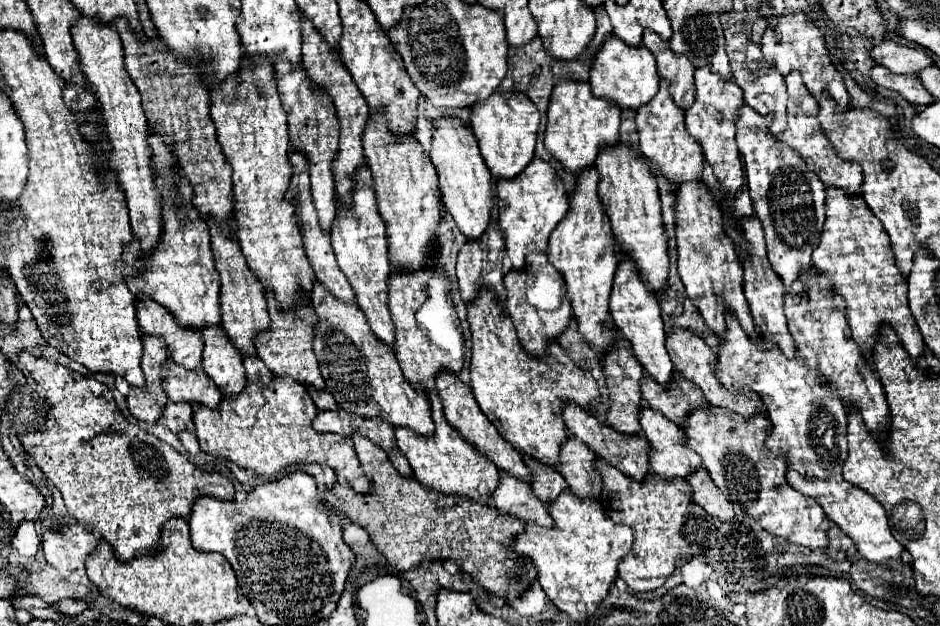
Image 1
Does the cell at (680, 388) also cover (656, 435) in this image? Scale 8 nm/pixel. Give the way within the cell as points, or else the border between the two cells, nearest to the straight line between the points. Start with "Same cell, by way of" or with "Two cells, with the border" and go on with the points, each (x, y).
Two cells, with the border (644, 404), (647, 404), (651, 409), (655, 409), (655, 411), (659, 411), (669, 421), (683, 428)

